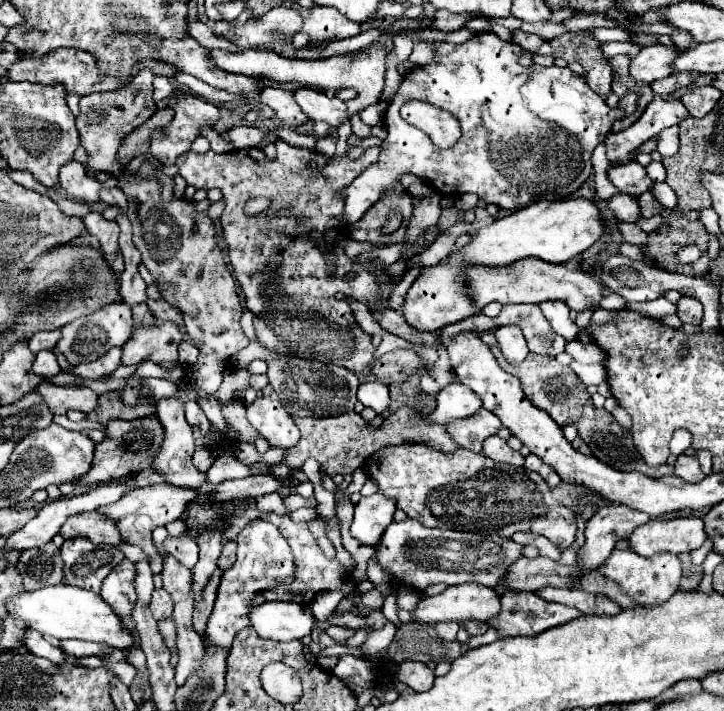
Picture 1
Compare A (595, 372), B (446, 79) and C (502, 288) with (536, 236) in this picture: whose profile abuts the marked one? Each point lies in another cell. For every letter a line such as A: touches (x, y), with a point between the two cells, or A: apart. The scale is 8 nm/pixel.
A: apart
B: touches (539, 200)
C: touches (504, 266)

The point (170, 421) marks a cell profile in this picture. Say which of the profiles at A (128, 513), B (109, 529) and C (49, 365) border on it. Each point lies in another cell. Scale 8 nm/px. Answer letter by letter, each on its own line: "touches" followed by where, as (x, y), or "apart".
A: touches (180, 486)
B: apart
C: apart

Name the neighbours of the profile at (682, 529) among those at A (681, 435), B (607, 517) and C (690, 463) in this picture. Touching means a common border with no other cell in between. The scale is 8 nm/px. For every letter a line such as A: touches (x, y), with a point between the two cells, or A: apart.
A: apart
B: touches (638, 526)
C: apart

